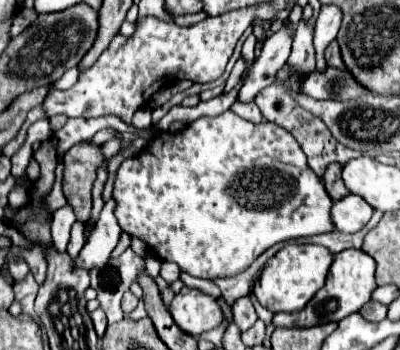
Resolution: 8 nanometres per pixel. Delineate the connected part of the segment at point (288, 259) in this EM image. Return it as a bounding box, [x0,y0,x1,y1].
[254,244,332,312]

